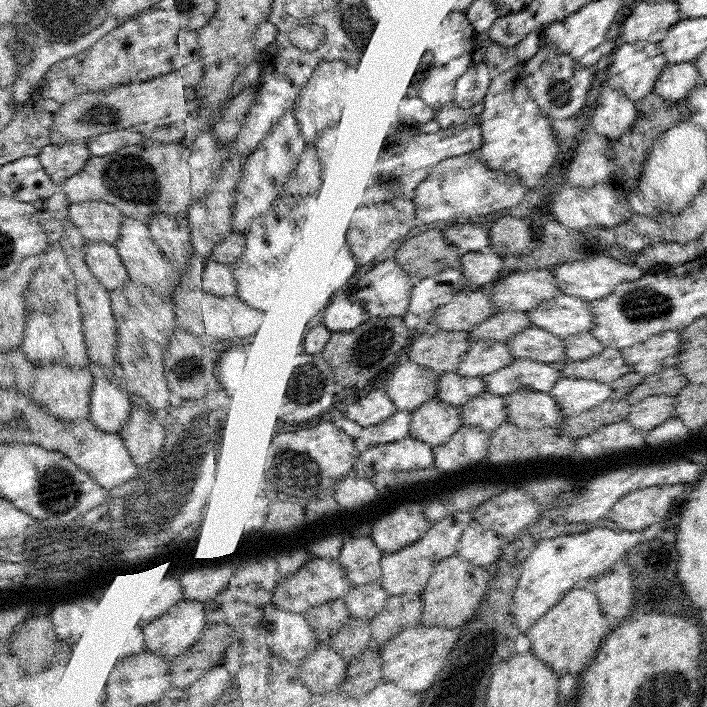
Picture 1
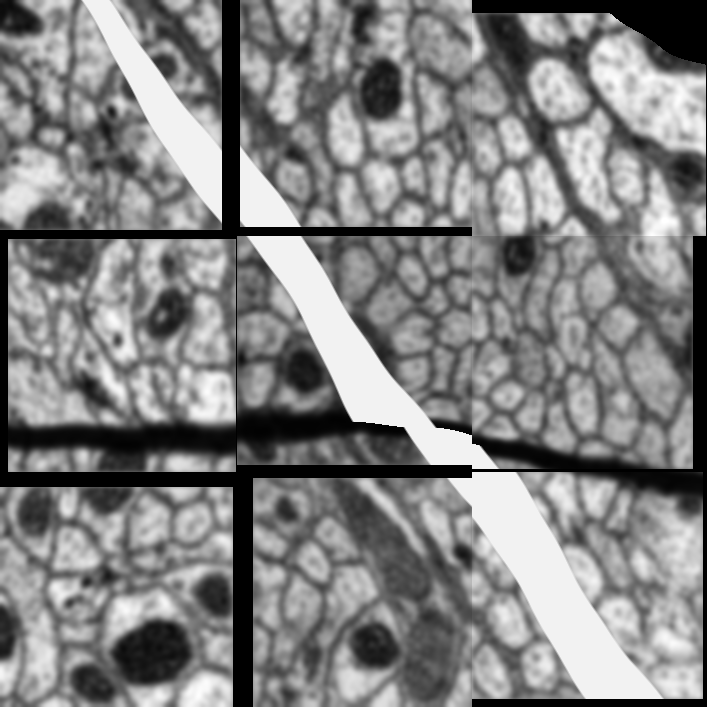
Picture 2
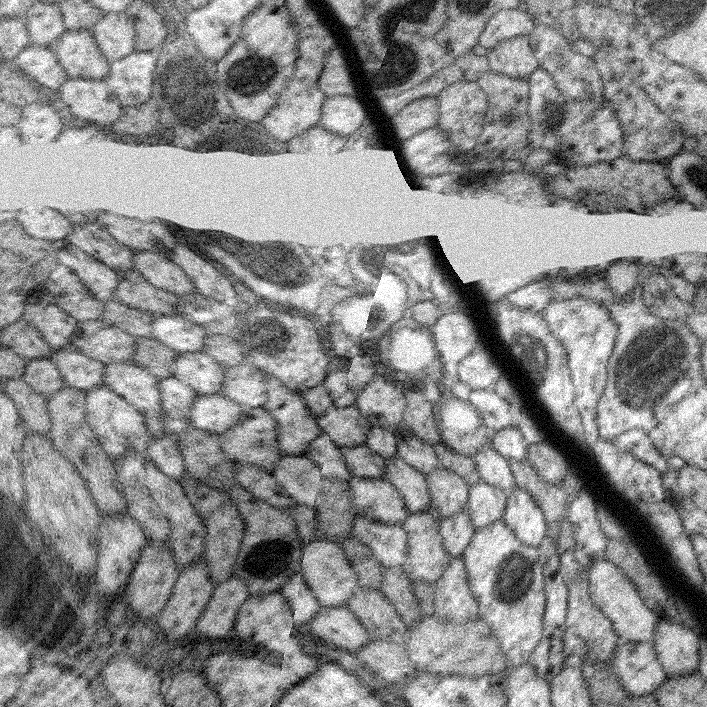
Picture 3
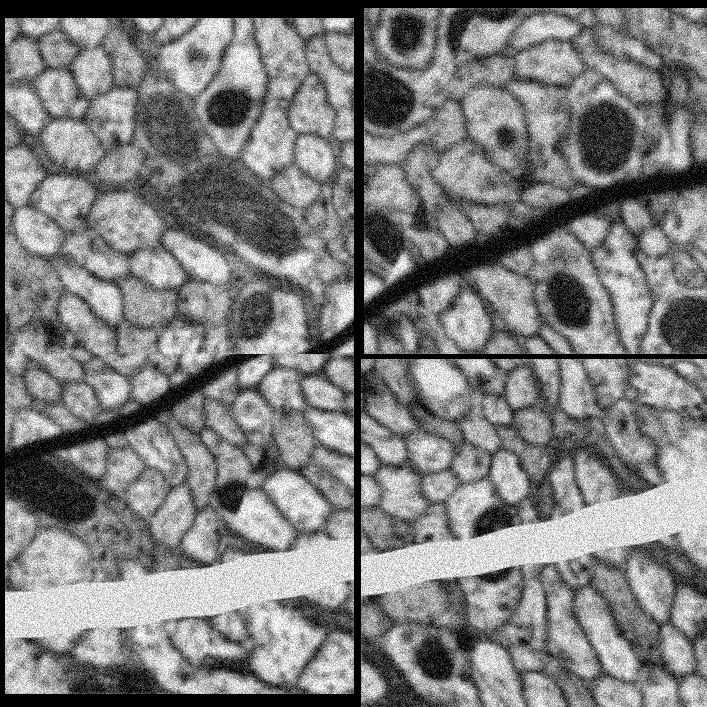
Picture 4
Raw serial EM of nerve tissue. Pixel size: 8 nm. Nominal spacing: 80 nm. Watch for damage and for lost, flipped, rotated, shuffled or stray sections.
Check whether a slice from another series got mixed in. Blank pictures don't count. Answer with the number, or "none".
none

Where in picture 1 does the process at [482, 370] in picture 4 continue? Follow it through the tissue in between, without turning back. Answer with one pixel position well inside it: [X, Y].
[431, 291]

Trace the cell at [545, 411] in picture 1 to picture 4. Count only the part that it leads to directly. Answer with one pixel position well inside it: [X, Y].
[341, 433]

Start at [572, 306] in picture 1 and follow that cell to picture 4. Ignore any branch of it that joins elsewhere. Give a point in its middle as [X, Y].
[473, 463]

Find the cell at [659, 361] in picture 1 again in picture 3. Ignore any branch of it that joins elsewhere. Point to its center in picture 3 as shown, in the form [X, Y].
[453, 598]

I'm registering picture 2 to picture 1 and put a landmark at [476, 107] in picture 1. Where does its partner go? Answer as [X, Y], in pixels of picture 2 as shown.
[110, 175]

